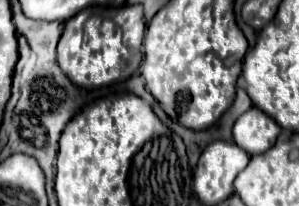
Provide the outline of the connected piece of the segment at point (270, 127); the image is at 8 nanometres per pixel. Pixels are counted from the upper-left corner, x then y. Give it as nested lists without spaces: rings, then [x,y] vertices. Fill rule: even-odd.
[[[250,107],[234,123],[234,143],[248,155],[258,155],[276,143],[280,125],[258,107]]]

